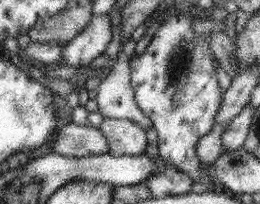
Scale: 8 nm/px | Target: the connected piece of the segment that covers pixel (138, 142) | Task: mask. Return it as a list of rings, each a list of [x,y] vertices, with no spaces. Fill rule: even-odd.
[[[105,118],[99,130],[107,139],[109,155],[114,157],[146,155],[146,131],[129,119]]]

